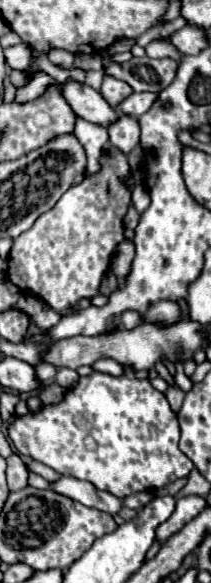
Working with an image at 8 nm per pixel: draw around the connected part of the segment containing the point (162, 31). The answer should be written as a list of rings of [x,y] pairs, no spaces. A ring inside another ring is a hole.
[[[179,16],[175,20],[167,21],[163,25],[154,26],[146,31],[145,34],[141,34],[141,36],[137,38],[137,44],[139,44],[139,46],[147,46],[151,41],[169,36],[173,34],[173,32],[183,28],[183,26],[186,24],[186,20]]]

